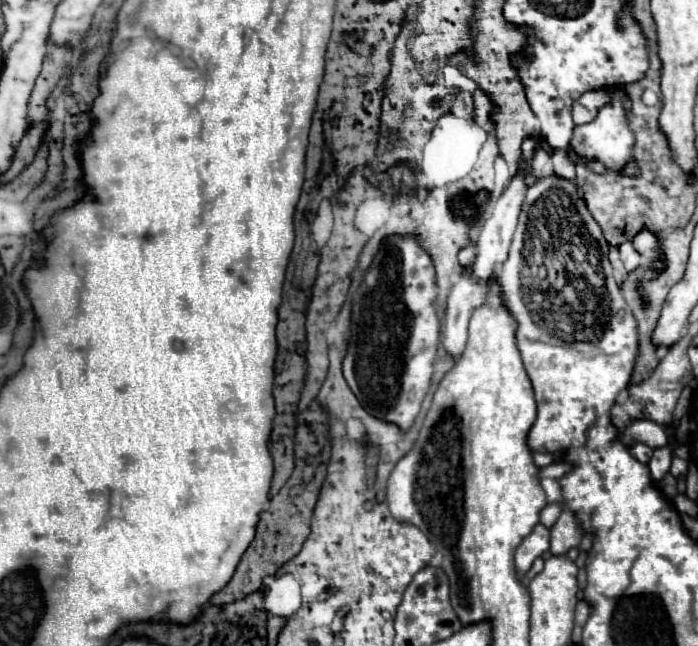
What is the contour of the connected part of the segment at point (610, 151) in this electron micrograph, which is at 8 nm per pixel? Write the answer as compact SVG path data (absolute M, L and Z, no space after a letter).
M612 89L612 103L602 107L598 111L598 117L592 123L574 127L572 149L578 155L596 157L598 161L602 161L610 169L620 169L622 163L626 163L630 159L630 149L634 145L634 135L632 135L632 131L628 129L628 123L626 123L626 111L628 109L630 109L630 101L626 99L626 95L620 93L618 89Z

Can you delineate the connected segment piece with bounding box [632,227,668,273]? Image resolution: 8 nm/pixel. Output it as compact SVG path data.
M644 227L642 231L638 231L638 235L634 235L632 245L642 257L648 259L648 267L652 267L656 273L662 273L668 267L662 253L662 239L658 231Z

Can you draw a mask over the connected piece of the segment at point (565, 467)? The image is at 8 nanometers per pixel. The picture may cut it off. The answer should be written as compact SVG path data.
M558 461L558 463L552 463L552 465L544 467L544 469L540 469L538 477L552 477L552 479L560 481L560 479L570 471L570 469L572 469L570 463L566 463L566 461Z

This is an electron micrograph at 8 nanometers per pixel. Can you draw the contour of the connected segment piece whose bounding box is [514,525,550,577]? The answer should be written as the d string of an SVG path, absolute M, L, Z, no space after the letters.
M536 525L534 531L520 543L514 555L514 565L516 565L516 575L524 577L532 563L550 549L550 531L544 525Z

